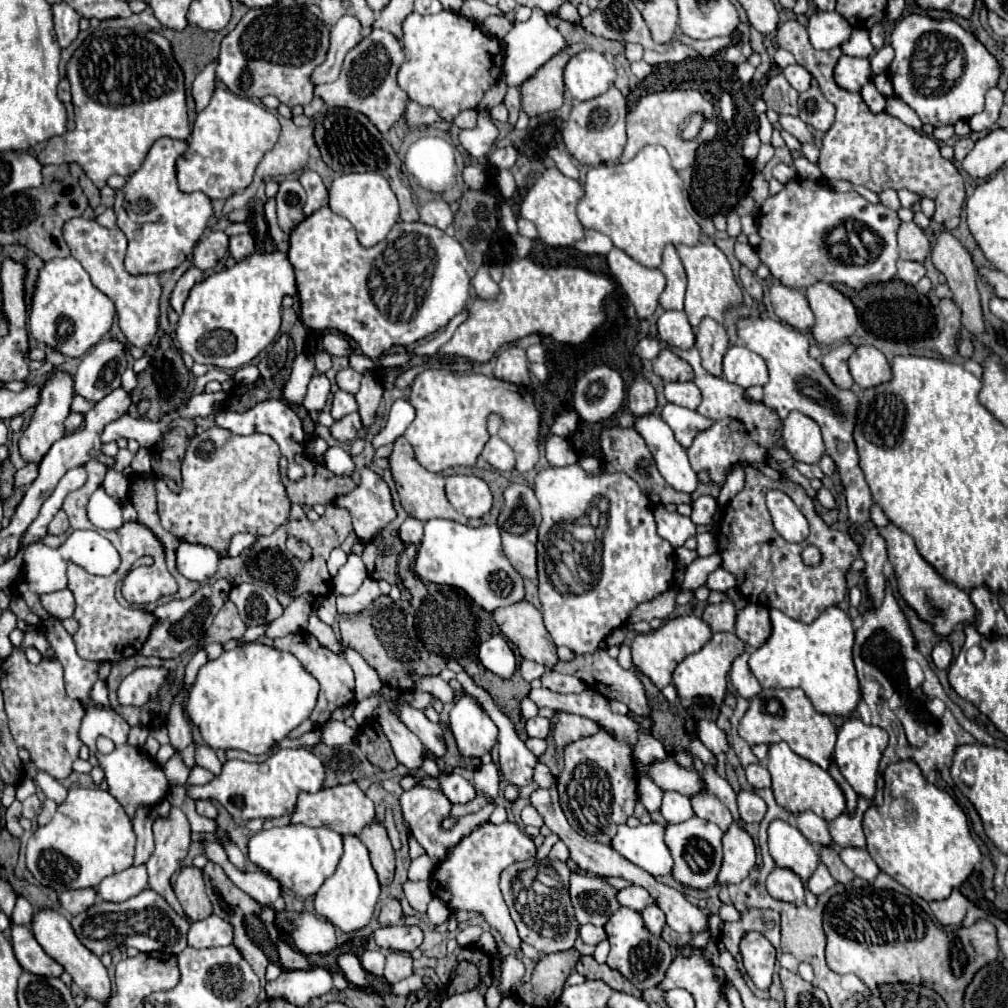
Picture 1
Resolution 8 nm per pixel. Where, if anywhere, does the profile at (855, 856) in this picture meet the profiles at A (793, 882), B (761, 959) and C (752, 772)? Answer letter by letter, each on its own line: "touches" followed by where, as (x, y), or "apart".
A: apart
B: apart
C: apart

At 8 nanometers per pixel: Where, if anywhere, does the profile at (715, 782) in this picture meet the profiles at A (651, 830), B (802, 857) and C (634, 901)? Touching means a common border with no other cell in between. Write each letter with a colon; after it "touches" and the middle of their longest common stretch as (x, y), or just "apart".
A: apart
B: apart
C: apart

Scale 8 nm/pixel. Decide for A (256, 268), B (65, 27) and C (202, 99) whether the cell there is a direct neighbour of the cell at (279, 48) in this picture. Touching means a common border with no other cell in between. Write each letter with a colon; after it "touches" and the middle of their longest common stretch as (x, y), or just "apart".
A: apart
B: apart
C: touches (215, 71)

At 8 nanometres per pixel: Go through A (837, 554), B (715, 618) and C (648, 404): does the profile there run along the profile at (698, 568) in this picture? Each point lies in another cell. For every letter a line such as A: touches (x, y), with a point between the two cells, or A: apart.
A: touches (720, 557)
B: apart
C: apart

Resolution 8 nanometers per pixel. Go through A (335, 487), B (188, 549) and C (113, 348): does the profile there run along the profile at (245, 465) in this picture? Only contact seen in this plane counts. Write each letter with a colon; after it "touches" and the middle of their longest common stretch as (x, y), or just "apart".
A: touches (283, 482)
B: touches (202, 544)
C: apart

